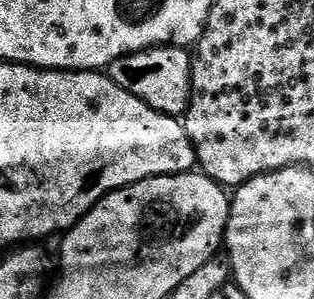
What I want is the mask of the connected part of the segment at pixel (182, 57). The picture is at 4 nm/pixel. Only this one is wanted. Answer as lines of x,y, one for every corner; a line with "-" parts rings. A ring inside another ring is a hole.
174,46
126,52
111,63
109,75
121,90
129,90
129,94
141,98
153,110
179,118
186,113
187,101
191,99
191,57
188,49

